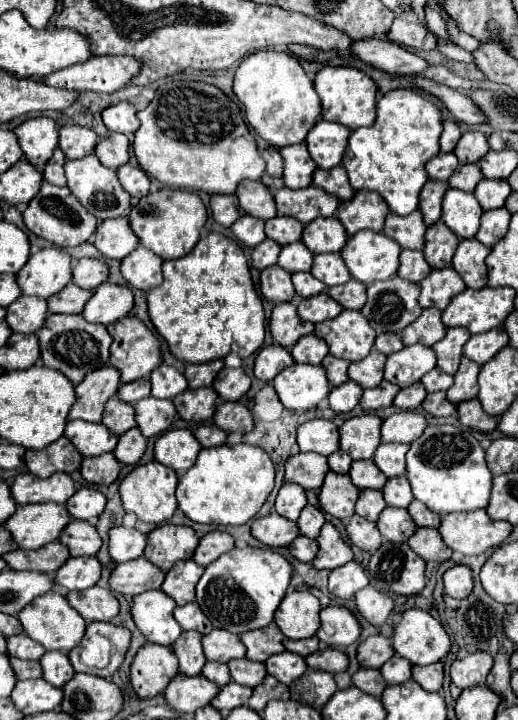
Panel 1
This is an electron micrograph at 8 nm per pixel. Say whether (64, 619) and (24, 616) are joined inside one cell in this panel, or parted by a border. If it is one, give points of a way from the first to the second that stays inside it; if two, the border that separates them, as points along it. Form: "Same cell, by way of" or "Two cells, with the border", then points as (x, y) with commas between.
Same cell, by way of (57, 623)

